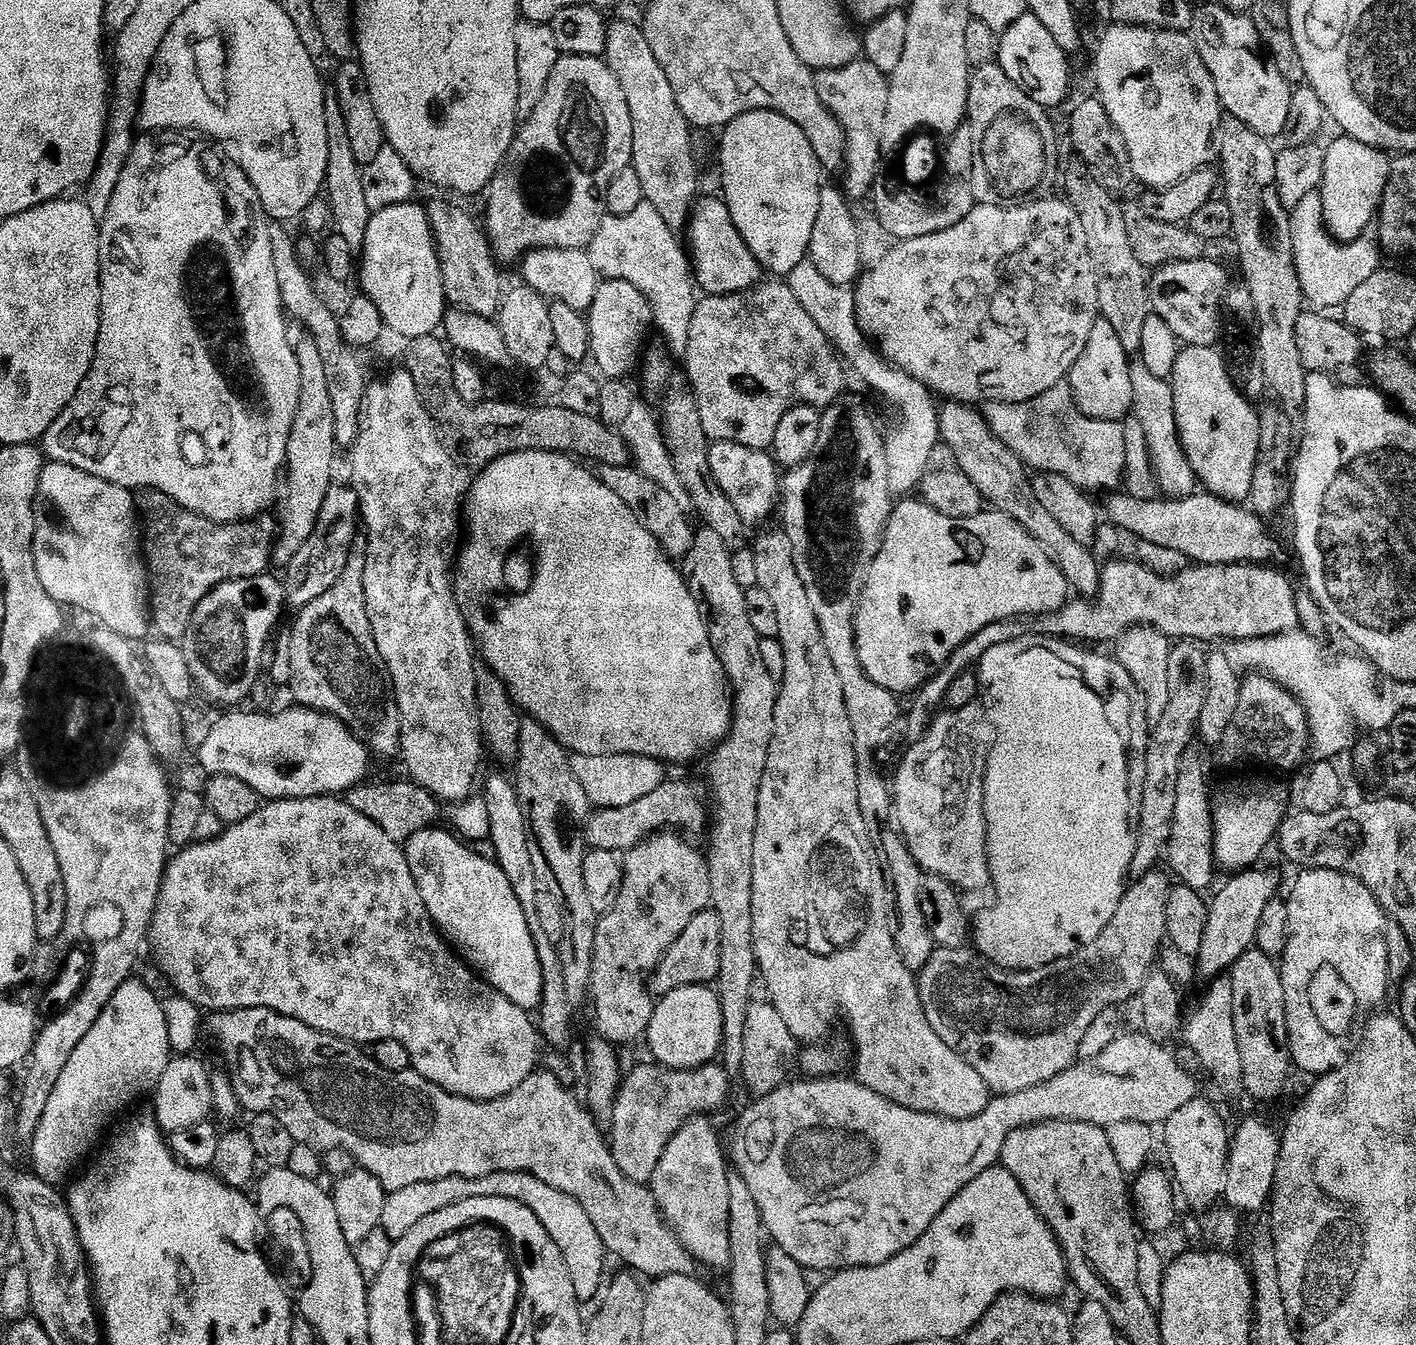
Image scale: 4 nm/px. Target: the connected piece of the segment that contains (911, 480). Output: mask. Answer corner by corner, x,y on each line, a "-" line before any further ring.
896,368
896,396
885,396
881,401
899,413
896,432
889,431
885,435
884,449
890,492
894,498
904,498
924,480
930,470
934,450
941,443
939,405
931,389
900,368

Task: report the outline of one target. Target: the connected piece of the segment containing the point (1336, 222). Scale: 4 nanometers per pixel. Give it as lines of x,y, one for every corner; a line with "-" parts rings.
1337,135
1337,140
1332,145
1327,145
1324,153
1324,173
1320,183
1320,197
1322,198
1322,214
1328,233
1343,244
1352,240
1359,240
1365,235
1368,227
1373,227
1380,211
1380,203
1392,173
1393,157
1383,148
1375,148
1366,142
1358,142
1353,136

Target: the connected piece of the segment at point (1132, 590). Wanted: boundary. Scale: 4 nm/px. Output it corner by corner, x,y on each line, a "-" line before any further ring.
1109,559
1101,567
1100,589
1094,602
1088,598
1072,598
1059,612
1048,612
1035,618
1015,616
1002,622
992,622
986,630
978,630
978,634
966,638
966,642
950,654
938,674
916,689
913,718
927,721
943,705
946,690
950,690
954,678
975,669
986,650
1002,646
1005,642
1018,642
1018,638
1046,636
1069,642
1089,640
1092,644
1100,644
1103,640
1115,642
1131,628
1143,626
1157,628
1162,635
1176,642
1231,642
1277,636
1301,627
1296,605
1297,589
1292,589
1291,582
1278,569
1268,568
1272,566
1261,566
1256,562
1197,564
1184,566
1188,568
1182,569
1177,576
1163,576
1136,560
1120,559

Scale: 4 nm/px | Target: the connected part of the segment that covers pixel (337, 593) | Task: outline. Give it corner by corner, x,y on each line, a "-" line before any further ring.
357,542
350,550
350,558
346,562
346,570
342,570
342,578
338,578
338,582
334,582
334,586
330,586
330,590
326,590
322,598
314,598
310,606
299,609
297,616
300,617
297,618
292,636
288,640
291,684
300,698
299,707
312,708
315,712
323,712
342,721
373,757
395,757
400,750
400,711
388,678
388,668
382,662
382,654
378,654
378,642
374,642
374,630
366,614
365,570
366,546
363,542

